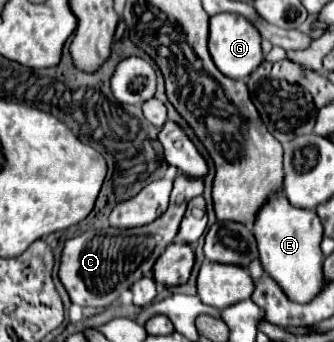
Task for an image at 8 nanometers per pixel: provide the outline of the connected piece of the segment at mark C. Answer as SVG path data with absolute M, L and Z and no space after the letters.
M180 173L174 181L170 205L160 219L134 229L90 229L64 243L58 277L68 291L72 303L80 307L108 307L134 281L152 271L156 259L174 241L186 203L204 191L204 177L188 177Z

